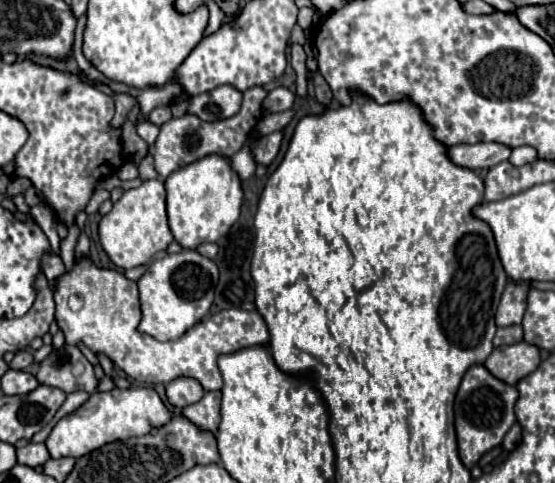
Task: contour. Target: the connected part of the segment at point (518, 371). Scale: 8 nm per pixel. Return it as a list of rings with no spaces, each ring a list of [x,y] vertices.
[[[525,340],[511,346],[499,346],[485,360],[485,368],[507,384],[517,384],[521,378],[531,374],[539,366],[539,348]]]

